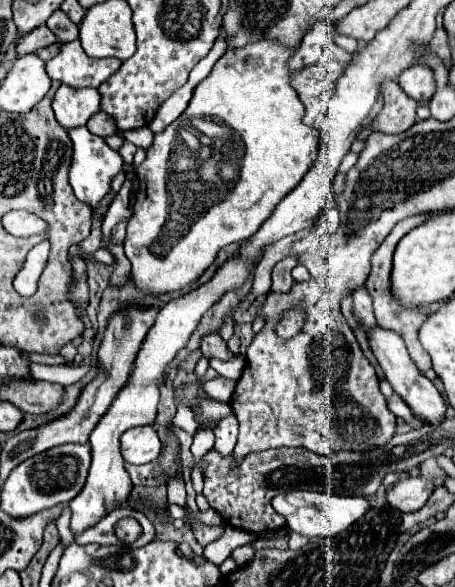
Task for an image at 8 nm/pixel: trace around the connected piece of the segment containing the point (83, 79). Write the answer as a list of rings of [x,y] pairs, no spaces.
[[[79,41],[63,43],[57,57],[47,63],[47,75],[69,87],[99,87],[107,81],[117,69],[119,59],[91,59],[83,51]]]

